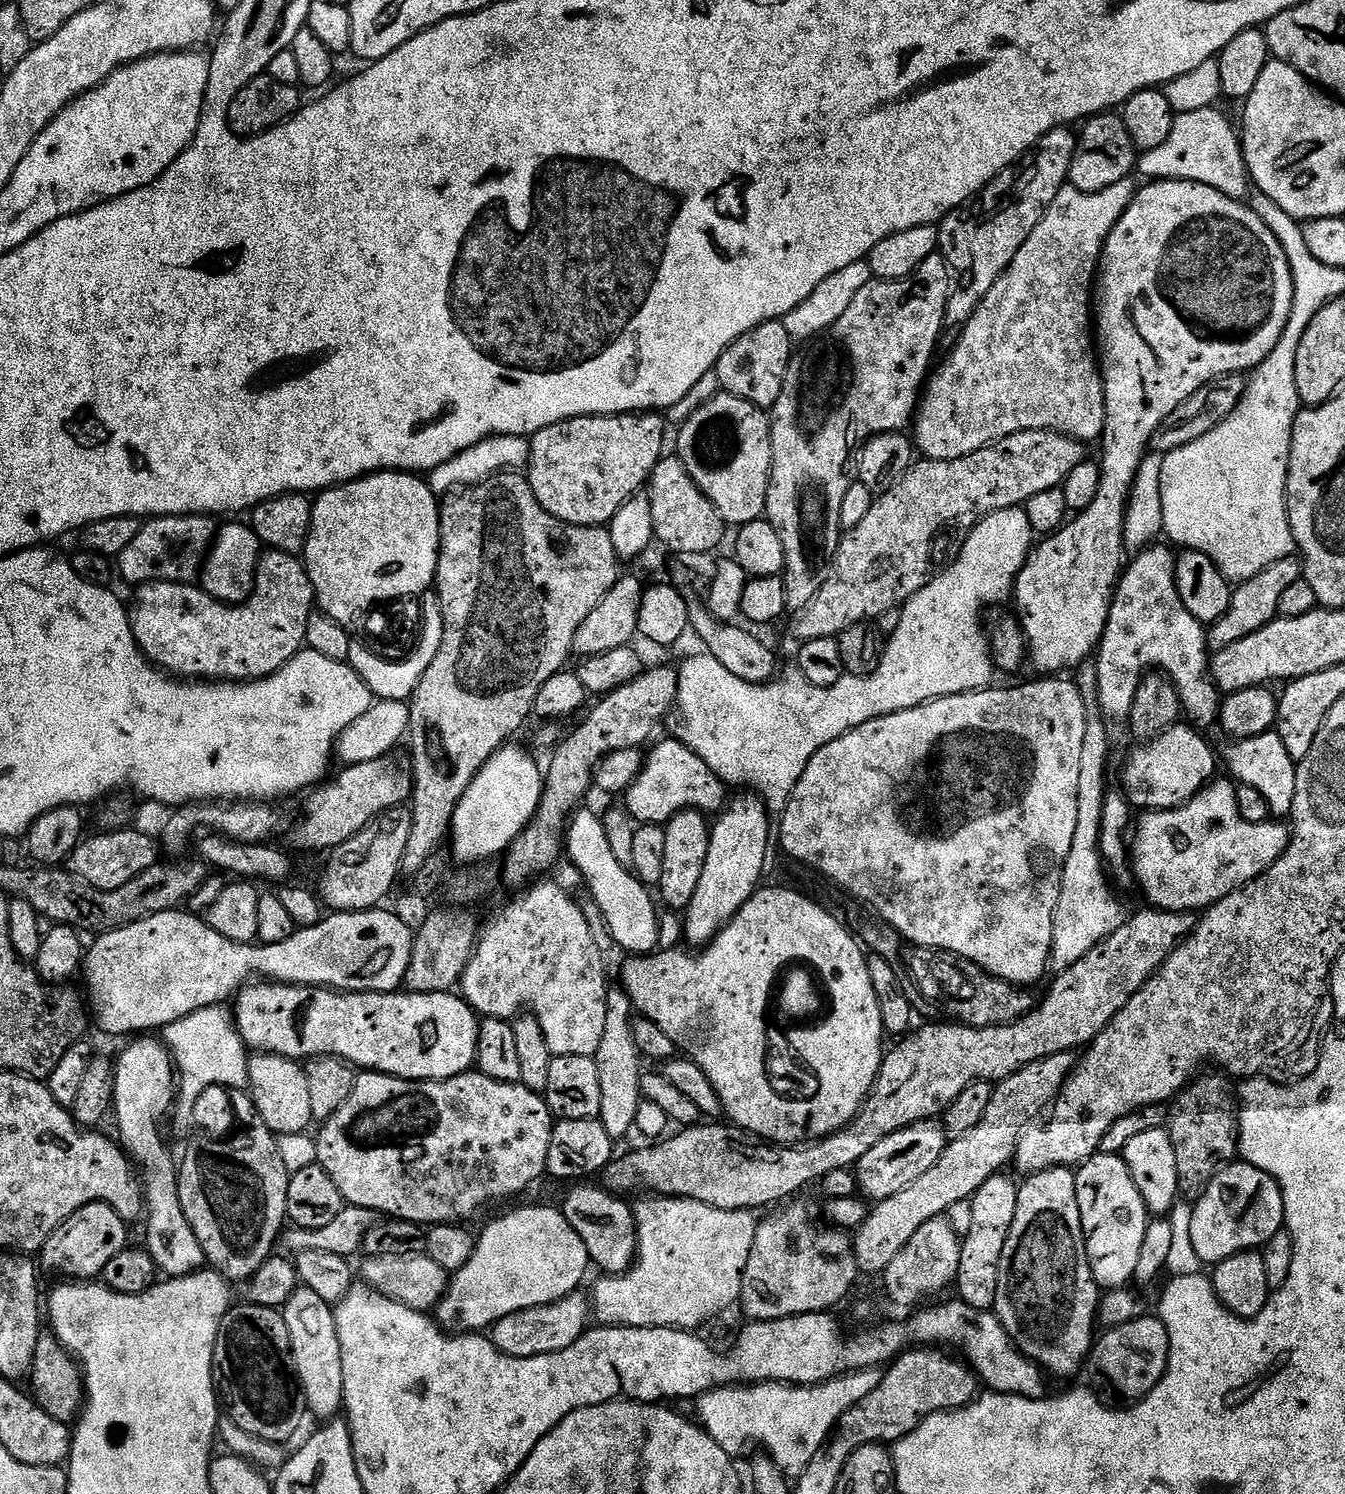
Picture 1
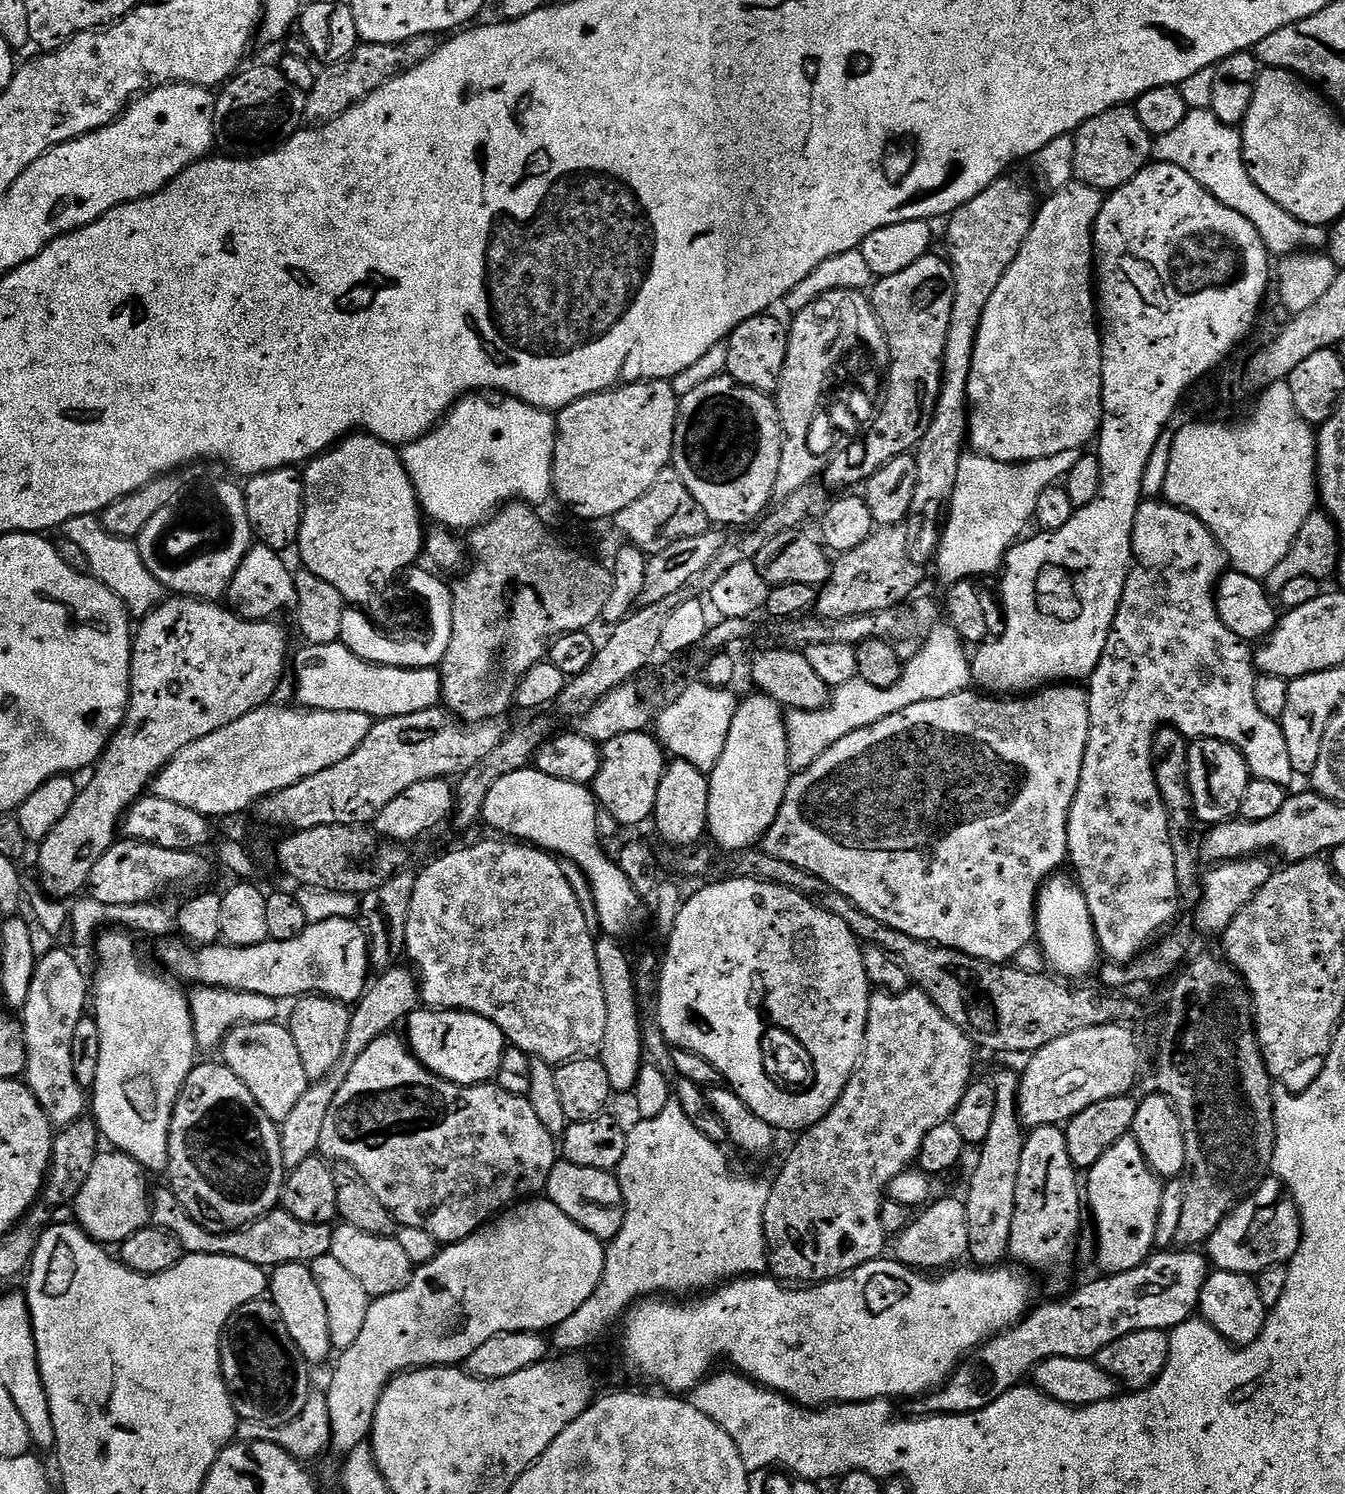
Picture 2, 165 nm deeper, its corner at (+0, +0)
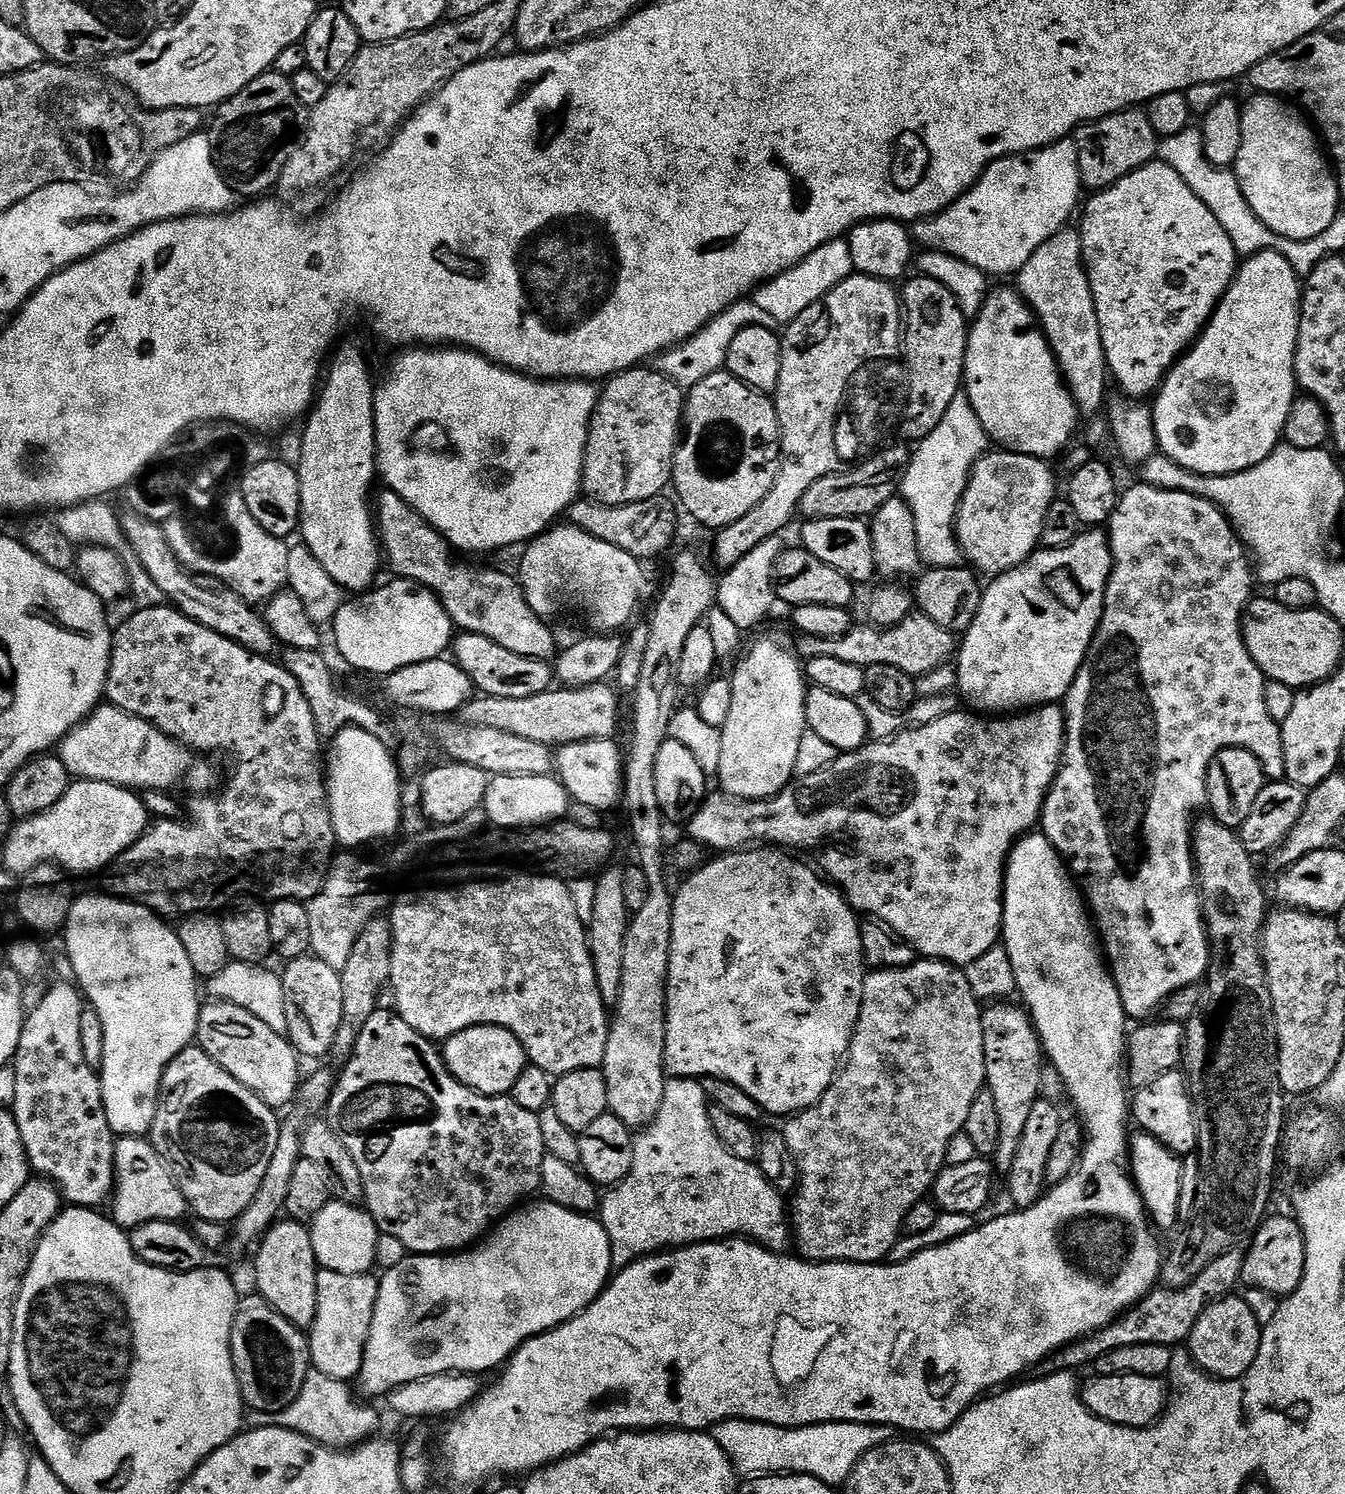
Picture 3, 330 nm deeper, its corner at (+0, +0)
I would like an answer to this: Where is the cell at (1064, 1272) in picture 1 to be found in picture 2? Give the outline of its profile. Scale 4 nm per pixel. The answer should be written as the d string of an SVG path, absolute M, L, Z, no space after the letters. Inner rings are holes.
M1049 1126L1047 1128L1033 1128L1027 1133L1024 1149L1022 1150L1022 1166L1018 1166L1018 1190L1014 1190L1014 1222L1010 1226L1010 1246L1008 1255L1014 1261L1025 1264L1028 1268L1033 1268L1036 1272L1041 1272L1050 1283L1056 1288L1064 1288L1068 1284L1068 1279L1072 1276L1072 1263L1076 1260L1076 1239L1080 1236L1080 1204L1082 1208L1082 1180L1078 1177L1078 1169L1070 1162L1070 1154L1066 1150L1066 1138L1064 1128L1060 1126Z

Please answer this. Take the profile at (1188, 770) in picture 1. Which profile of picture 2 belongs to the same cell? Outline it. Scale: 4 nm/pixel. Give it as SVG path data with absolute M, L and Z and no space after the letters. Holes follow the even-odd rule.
M1193 739L1188 746L1188 786L1195 819L1204 826L1227 824L1240 816L1242 797L1250 779L1248 764L1233 744L1225 740Z

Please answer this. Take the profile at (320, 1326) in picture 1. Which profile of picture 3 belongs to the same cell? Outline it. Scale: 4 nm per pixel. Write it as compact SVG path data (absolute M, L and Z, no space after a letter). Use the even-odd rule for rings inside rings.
M281 1219L264 1234L255 1249L256 1288L278 1314L282 1314L301 1330L311 1329L318 1310L318 1265L314 1258L312 1233L301 1221Z

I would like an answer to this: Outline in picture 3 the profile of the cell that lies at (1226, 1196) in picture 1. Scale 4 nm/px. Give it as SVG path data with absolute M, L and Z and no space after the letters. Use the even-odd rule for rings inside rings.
M1272 1216L1261 1223L1251 1237L1252 1245L1244 1252L1241 1281L1248 1288L1266 1290L1277 1298L1283 1298L1298 1290L1306 1266L1306 1246L1300 1221L1288 1216Z

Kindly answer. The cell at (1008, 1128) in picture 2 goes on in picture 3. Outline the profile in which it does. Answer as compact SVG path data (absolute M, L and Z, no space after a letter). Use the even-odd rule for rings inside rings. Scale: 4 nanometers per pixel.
M1008 1002L989 1003L980 1013L988 1075L986 1091L994 1094L1000 1125L998 1150L994 1157L995 1171L1000 1174L1008 1173L1010 1166L1014 1166L1022 1134L1026 1134L1030 1110L1034 1110L1036 1101L1042 1096L1040 1083L1044 1080L1044 1064L1046 1068L1044 1047L1040 1045L1040 1036L1032 1024L1032 1017L1019 1003L1004 1003Z

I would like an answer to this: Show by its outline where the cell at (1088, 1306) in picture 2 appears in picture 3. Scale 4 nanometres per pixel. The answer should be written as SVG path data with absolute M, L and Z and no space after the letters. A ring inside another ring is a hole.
M1233 1250L1223 1252L1214 1258L1196 1280L1190 1281L1185 1288L1165 1288L1157 1286L1143 1296L1133 1308L1128 1309L1122 1316L1116 1317L1112 1323L1093 1332L1083 1340L1076 1340L1072 1344L1060 1349L1059 1352L1048 1357L1042 1368L1051 1374L1061 1370L1077 1370L1083 1364L1091 1365L1099 1356L1110 1350L1118 1350L1122 1346L1138 1346L1139 1344L1166 1344L1180 1346L1187 1341L1188 1335L1194 1330L1202 1310L1213 1300L1220 1300L1223 1296L1235 1293L1236 1284L1241 1283L1240 1275L1244 1265L1244 1252Z

